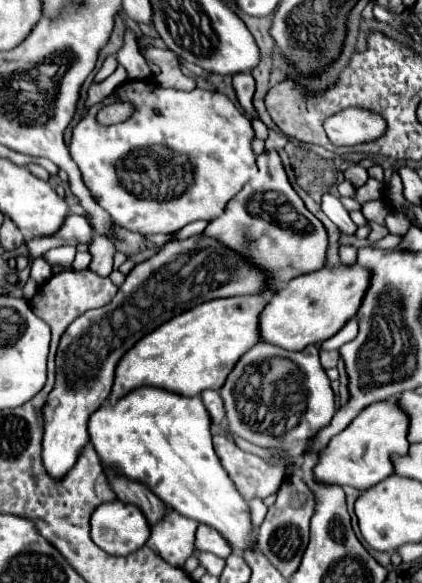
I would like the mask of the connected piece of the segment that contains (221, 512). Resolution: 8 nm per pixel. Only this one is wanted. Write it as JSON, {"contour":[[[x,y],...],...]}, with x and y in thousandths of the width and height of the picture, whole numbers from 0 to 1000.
{"contour":[[[327,664],[280,688],[256,684],[237,702],[227,702],[227,708],[218,708],[209,719],[209,743],[242,794],[351,832],[365,849],[374,849],[422,880],[507,904],[545,931],[550,945],[578,949],[588,938],[607,935],[607,911],[597,904],[597,890],[588,887],[588,859],[569,852],[550,822],[512,784],[502,767],[498,712],[474,681],[431,681],[374,664]]]}

